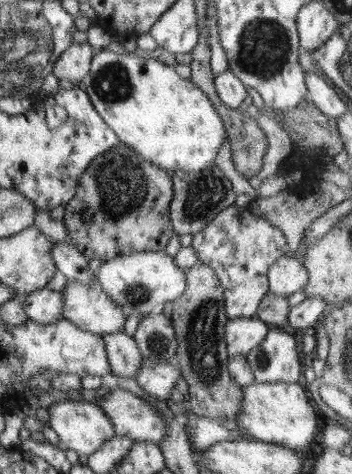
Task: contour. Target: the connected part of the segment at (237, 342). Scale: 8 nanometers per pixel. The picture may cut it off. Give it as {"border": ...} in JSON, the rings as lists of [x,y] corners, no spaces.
{"border":[[[240,317],[226,323],[225,341],[229,357],[247,356],[257,347],[272,328],[257,317]]]}

